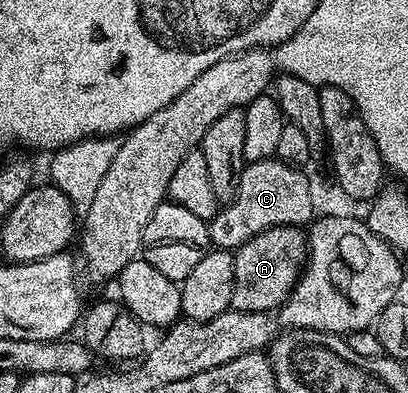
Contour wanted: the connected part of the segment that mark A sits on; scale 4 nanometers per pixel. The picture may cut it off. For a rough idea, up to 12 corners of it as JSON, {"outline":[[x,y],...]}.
{"outline":[[272,226],[233,254],[232,309],[276,311],[297,287],[309,239]]}

